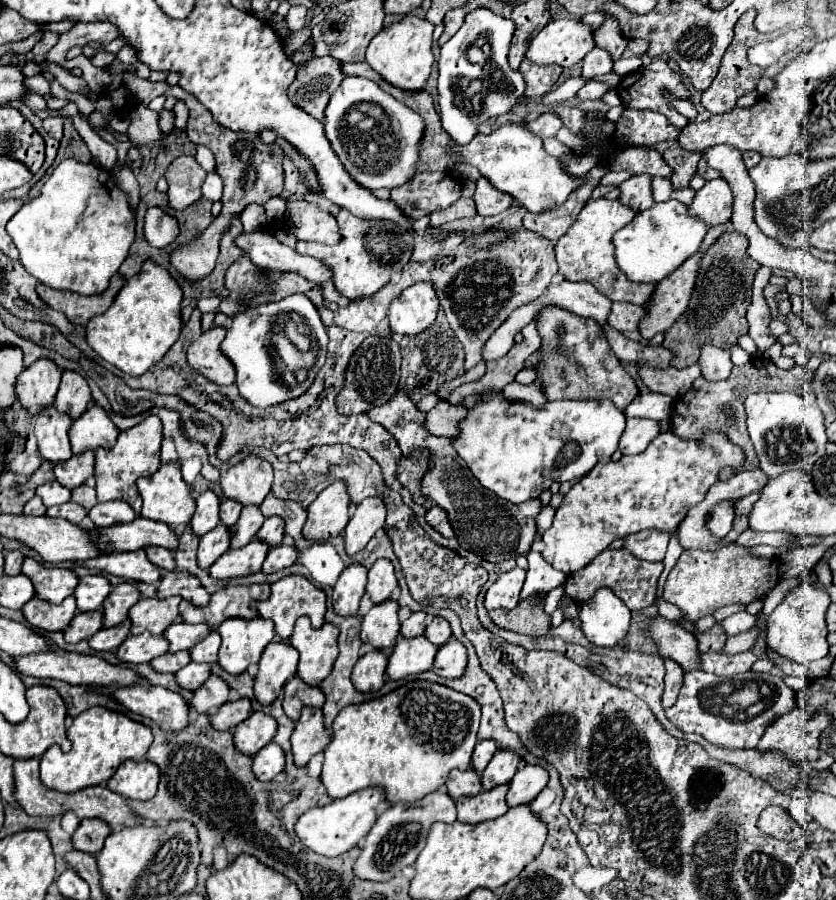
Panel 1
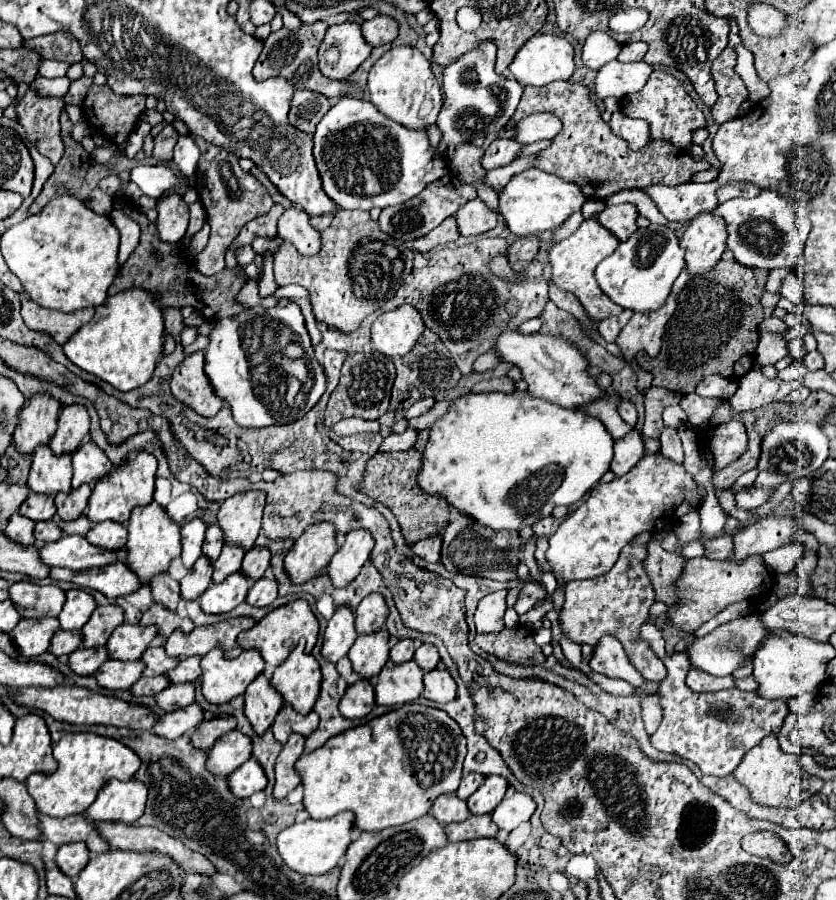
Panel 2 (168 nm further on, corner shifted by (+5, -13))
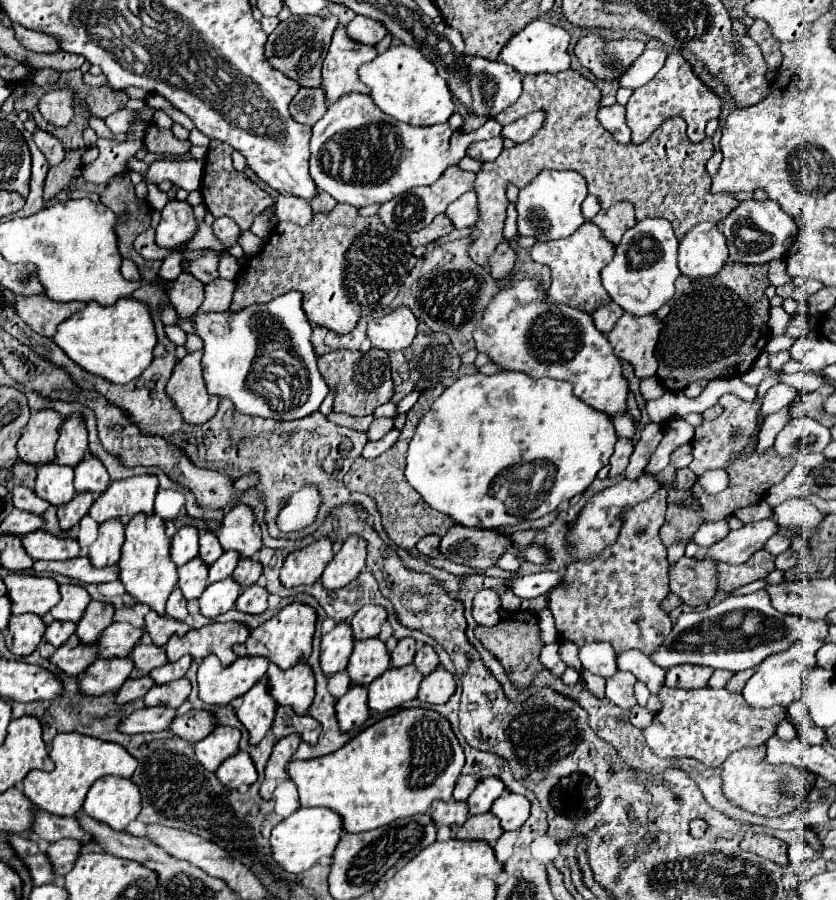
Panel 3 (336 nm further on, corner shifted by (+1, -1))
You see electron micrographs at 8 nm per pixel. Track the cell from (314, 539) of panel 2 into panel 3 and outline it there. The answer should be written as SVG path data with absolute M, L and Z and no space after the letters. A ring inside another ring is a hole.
M321 538L317 542L313 542L311 546L293 552L287 556L279 580L285 588L295 588L301 584L315 584L325 566L333 560L333 550L331 550L331 540L329 538Z

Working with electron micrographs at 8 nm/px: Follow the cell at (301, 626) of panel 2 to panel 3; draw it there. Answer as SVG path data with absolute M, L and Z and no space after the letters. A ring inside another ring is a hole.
M293 602L293 604L285 606L283 610L279 610L277 616L273 616L259 628L251 630L247 642L241 646L235 646L235 654L237 656L265 656L267 660L277 664L281 670L289 670L295 664L305 662L309 658L311 640L313 640L313 632L315 632L315 620L317 620L317 616L311 606Z

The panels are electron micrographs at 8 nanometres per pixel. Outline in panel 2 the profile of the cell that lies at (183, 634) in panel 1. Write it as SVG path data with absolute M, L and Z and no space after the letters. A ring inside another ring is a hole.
M159 646L159 648L147 648L145 654L141 656L141 660L147 664L143 676L159 676L159 674L165 674L167 670L175 668L181 662L181 658L169 656L163 646Z

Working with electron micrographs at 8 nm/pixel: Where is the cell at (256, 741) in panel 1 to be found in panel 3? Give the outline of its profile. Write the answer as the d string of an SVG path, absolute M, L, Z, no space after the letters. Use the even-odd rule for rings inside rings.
M217 726L207 738L195 742L193 750L203 768L215 772L221 766L221 762L225 762L239 750L239 738L241 732L237 728Z

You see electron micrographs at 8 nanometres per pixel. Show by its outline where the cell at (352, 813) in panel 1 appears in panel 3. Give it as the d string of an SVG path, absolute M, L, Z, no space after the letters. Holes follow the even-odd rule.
M299 808L295 810L289 818L281 820L273 832L271 832L271 854L273 860L285 870L285 872L293 872L299 874L303 870L309 870L311 866L315 866L319 862L319 858L323 856L331 856L339 836L341 836L341 820L337 818L337 814L333 814L333 810L325 810L325 808Z

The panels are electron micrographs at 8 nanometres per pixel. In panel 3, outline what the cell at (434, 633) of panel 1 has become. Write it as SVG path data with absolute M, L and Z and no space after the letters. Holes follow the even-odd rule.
M421 646L421 648L417 650L417 654L415 654L413 664L417 666L417 670L419 670L423 676L427 676L427 674L431 674L433 670L437 670L439 658L437 658L437 654L435 654L435 650L433 650L431 646Z

